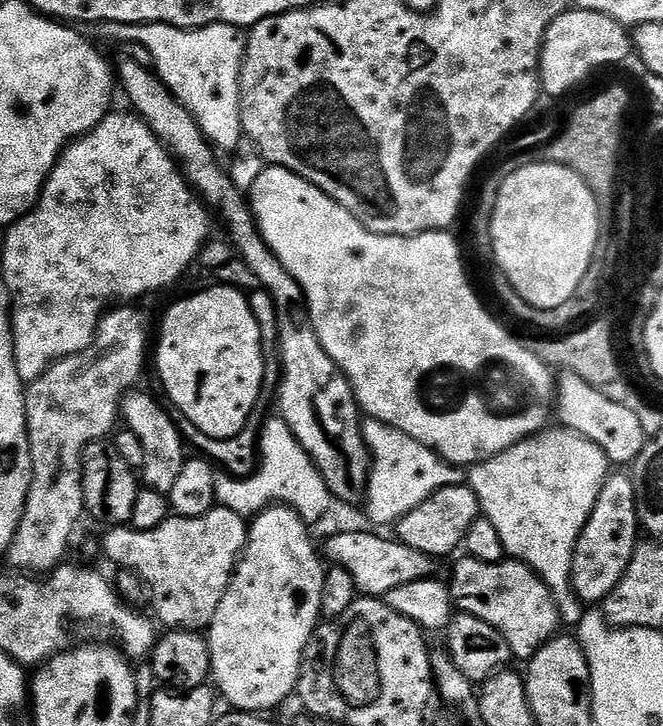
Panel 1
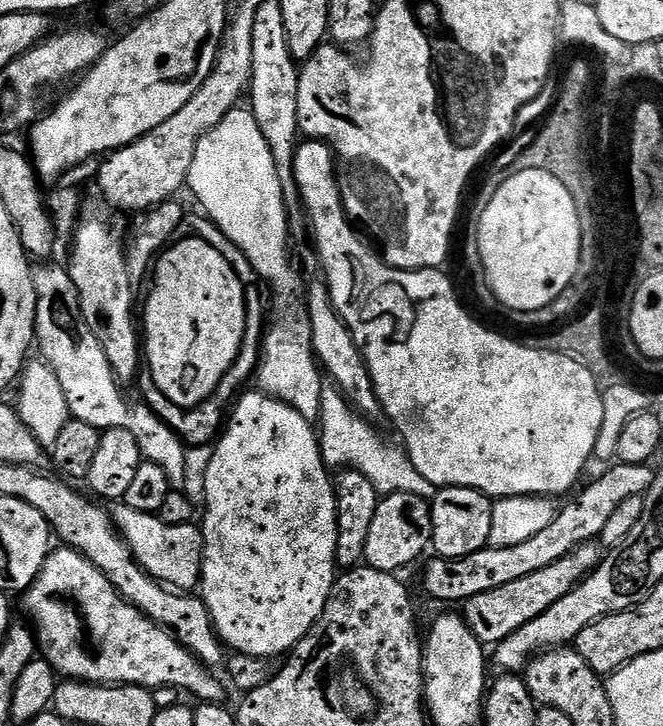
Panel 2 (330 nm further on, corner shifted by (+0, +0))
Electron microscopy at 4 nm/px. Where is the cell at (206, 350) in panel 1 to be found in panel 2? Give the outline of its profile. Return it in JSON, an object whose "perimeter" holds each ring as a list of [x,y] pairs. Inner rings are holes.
{"perimeter":[[[177,239],[159,257],[155,265],[156,285],[148,296],[142,320],[142,352],[152,381],[170,402],[179,408],[196,408],[215,392],[216,387],[236,368],[240,347],[244,345],[244,331],[250,323],[248,300],[244,297],[246,286],[227,262],[227,255],[220,253],[204,240]]]}

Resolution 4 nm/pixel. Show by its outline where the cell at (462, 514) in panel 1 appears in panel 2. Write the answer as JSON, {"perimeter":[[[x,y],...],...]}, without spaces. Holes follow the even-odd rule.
{"perimeter":[[[390,494],[383,497],[374,510],[374,522],[370,522],[370,534],[366,537],[363,563],[374,570],[393,574],[399,568],[412,564],[432,542],[432,509],[429,501],[418,494]]]}

